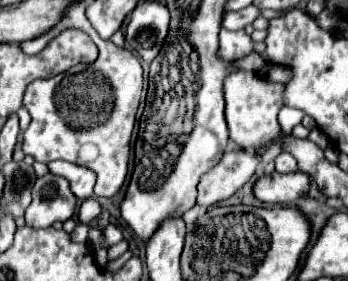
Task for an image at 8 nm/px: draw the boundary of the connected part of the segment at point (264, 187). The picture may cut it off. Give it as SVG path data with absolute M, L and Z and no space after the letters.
M303 171L295 173L273 173L273 175L261 175L253 185L253 195L261 203L269 205L287 205L295 199L303 197L309 189L309 175Z

